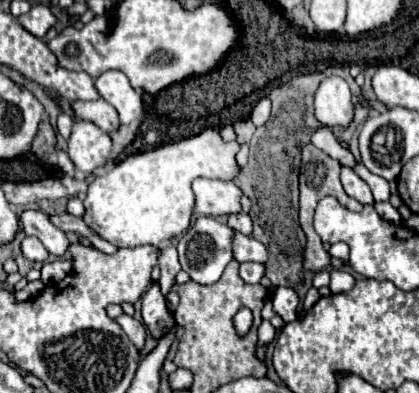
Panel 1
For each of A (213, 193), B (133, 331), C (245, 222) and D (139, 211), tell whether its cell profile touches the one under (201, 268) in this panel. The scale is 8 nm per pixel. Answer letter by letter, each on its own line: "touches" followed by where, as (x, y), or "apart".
A: touches (207, 215)
B: apart
C: touches (229, 226)
D: touches (188, 227)

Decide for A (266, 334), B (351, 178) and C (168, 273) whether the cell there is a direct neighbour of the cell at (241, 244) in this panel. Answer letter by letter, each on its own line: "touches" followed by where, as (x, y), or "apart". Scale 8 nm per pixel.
A: apart
B: apart
C: apart

